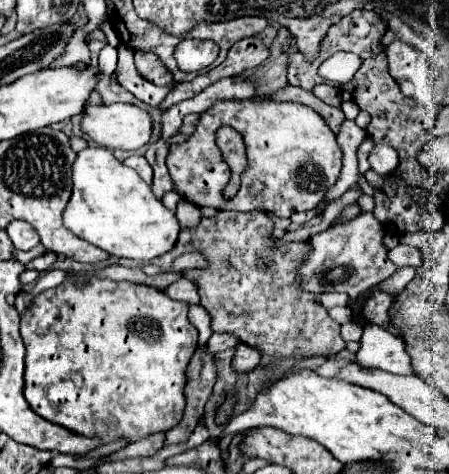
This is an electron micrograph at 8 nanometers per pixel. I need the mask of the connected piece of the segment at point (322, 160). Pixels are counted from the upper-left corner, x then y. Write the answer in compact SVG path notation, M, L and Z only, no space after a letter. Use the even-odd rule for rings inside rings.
M251 98L251 100L219 100L213 108L201 112L199 124L195 132L181 144L173 144L167 154L167 168L173 178L173 190L177 190L187 202L195 206L211 206L215 210L235 210L235 212L273 212L279 218L289 218L293 212L313 210L321 198L331 190L335 180L339 178L341 170L341 150L335 140L335 134L323 122L323 118L303 104L293 102L275 102L271 98ZM221 126L235 128L245 144L247 150L247 168L241 174L241 188L233 200L223 198L223 188L231 180L231 168L225 162L221 150L215 144L215 132Z

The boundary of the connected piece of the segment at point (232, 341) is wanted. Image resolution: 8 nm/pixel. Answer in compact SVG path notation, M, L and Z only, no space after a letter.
M213 334L207 342L207 350L209 354L217 354L221 350L227 350L227 348L235 348L239 344L239 340L231 334Z

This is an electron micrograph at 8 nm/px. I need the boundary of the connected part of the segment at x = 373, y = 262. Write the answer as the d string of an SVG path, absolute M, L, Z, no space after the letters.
M371 212L359 214L355 220L347 224L335 224L325 232L319 232L307 240L311 252L299 266L299 288L311 294L323 292L343 292L349 296L349 308L357 302L357 298L369 290L371 286L393 276L397 266L387 258L387 250L381 244L385 230L379 226L377 218Z

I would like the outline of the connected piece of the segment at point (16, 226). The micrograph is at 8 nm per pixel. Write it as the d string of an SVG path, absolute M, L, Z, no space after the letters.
M23 220L11 222L11 224L7 226L7 234L9 234L13 246L19 248L19 250L31 250L33 246L39 244L39 234L35 232L33 226L29 226L29 224L23 222Z

